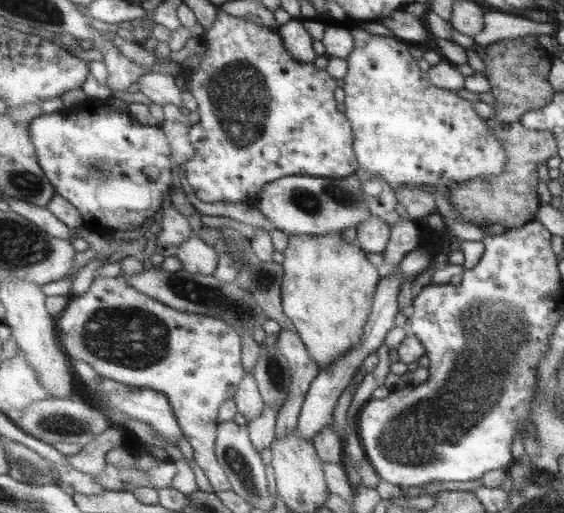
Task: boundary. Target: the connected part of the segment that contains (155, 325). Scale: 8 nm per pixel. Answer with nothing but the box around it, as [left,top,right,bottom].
[55,272,244,491]

